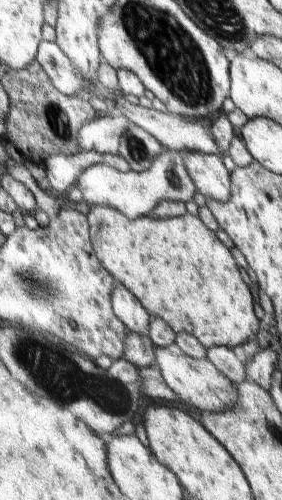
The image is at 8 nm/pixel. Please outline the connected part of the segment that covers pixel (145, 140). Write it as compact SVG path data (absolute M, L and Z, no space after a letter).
M132 123L121 137L119 154L133 170L143 173L151 169L159 153L163 153L163 148L158 138Z

